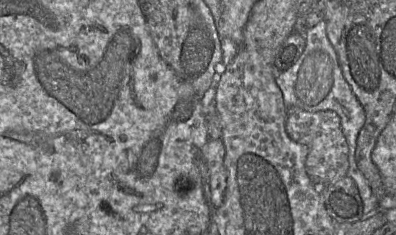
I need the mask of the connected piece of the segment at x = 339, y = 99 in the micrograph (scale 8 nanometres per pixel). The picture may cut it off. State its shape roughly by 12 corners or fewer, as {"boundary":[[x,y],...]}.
{"boundary":[[324,20],[275,82],[287,109],[332,111],[348,146],[347,177],[363,215],[380,201],[355,161],[365,114]]}

